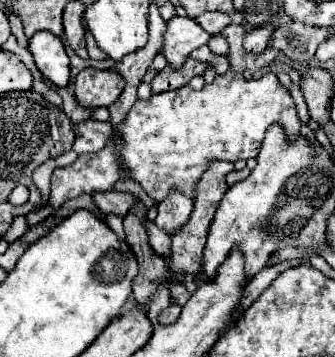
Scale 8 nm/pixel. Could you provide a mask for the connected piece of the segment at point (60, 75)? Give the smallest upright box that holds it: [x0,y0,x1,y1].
[29,31,69,87]

